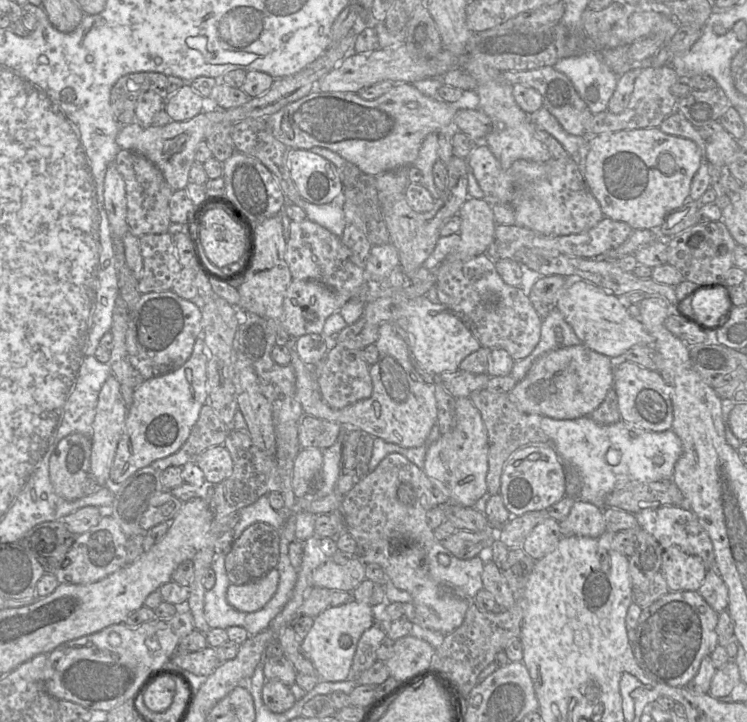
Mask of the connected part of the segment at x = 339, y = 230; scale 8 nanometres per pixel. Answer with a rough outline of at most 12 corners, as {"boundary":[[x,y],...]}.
{"boundary":[[338,201],[295,205],[307,219],[341,238],[345,228]]}

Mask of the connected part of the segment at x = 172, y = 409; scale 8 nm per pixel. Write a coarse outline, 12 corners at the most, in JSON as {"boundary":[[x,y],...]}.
{"boundary":[[198,337],[134,389],[110,479],[177,452],[208,398]]}

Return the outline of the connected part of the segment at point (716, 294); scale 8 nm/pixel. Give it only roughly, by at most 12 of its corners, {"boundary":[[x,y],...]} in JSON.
{"boundary":[[698,287],[692,315],[714,325],[728,306],[721,288]]}

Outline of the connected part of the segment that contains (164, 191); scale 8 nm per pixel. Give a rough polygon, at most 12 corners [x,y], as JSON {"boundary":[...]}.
{"boundary":[[120,149],[128,230],[163,234],[173,190],[145,156]]}

